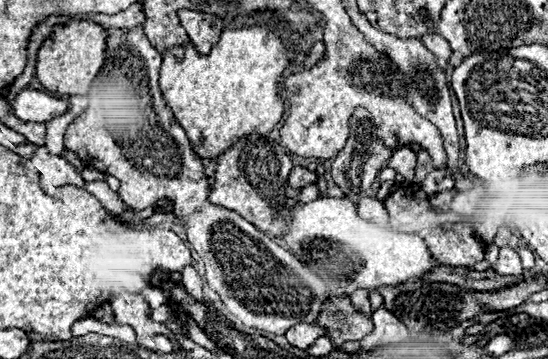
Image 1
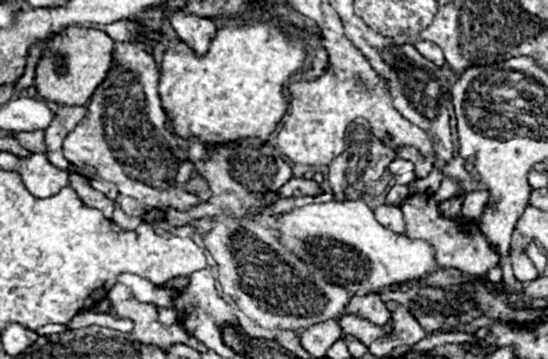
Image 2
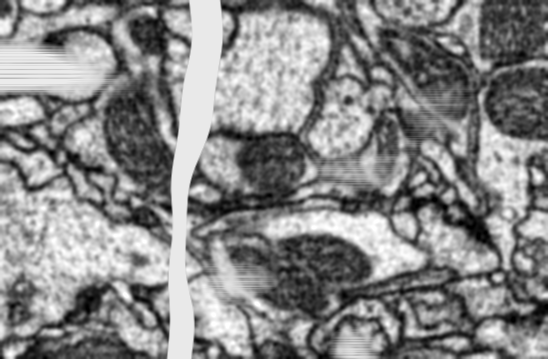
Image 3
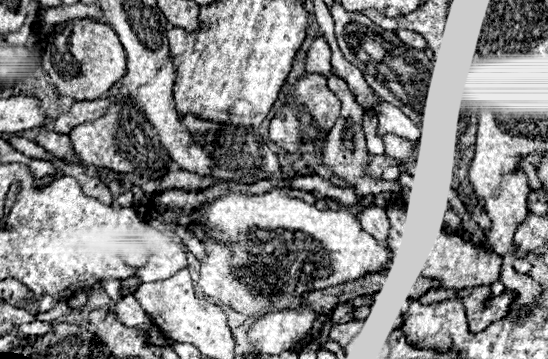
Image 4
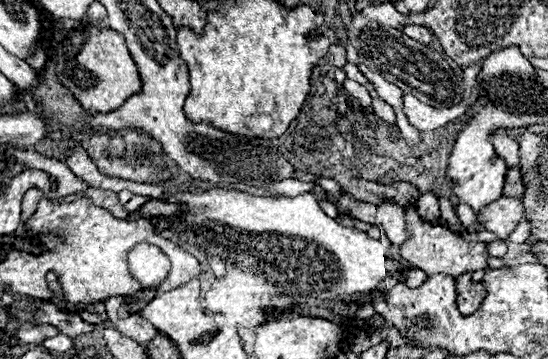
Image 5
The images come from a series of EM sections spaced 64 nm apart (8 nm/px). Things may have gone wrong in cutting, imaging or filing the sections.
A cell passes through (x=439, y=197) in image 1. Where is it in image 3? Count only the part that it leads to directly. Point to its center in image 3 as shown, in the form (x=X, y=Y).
(x=455, y=213)

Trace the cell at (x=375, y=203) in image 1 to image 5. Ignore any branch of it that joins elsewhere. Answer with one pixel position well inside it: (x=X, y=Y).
(x=393, y=218)

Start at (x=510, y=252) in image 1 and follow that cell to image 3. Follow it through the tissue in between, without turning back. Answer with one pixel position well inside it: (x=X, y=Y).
(x=524, y=264)

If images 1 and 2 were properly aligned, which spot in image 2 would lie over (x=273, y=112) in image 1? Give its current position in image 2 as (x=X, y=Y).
(x=271, y=121)

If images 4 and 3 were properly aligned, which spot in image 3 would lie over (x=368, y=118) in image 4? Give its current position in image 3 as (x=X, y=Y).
(x=404, y=122)

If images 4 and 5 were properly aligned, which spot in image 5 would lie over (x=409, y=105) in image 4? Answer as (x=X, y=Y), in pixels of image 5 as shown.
(x=427, y=97)

